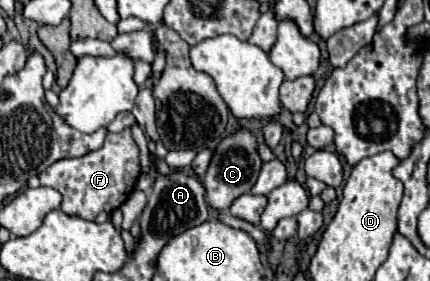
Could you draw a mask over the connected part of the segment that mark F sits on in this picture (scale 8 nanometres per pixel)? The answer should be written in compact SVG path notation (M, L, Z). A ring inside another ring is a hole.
M126 127L120 133L108 133L104 145L96 151L90 151L82 157L60 159L52 163L46 171L40 173L40 183L52 187L62 195L62 211L80 215L82 219L96 219L100 211L112 213L118 209L128 195L134 191L140 175L140 151L138 145Z

